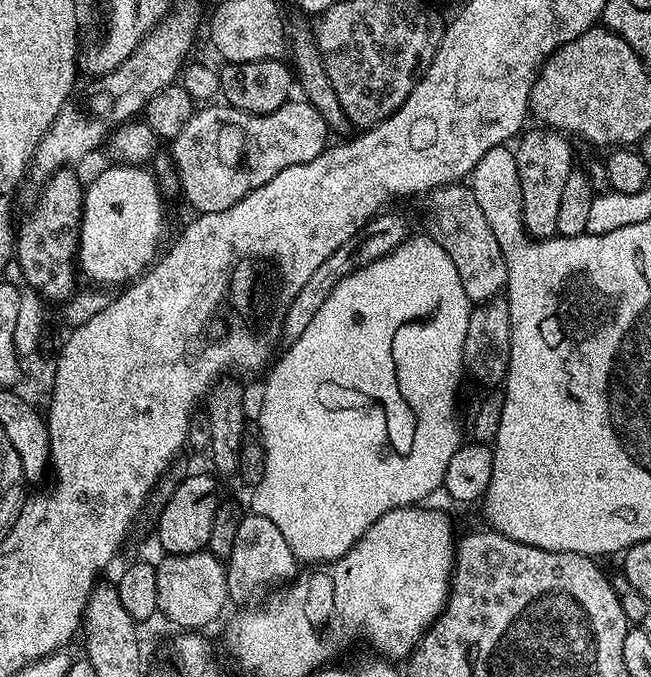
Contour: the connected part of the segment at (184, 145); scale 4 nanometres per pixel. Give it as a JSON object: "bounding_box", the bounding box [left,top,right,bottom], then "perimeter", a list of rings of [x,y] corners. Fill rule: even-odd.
{"bounding_box":[170,100,330,213],"perimeter":[[[289,100],[278,110],[266,115],[254,115],[229,104],[221,105],[202,109],[199,107],[193,111],[185,129],[170,144],[170,156],[173,167],[176,173],[178,172],[182,192],[187,202],[195,209],[195,213],[217,213],[228,209],[258,186],[270,182],[271,178],[276,177],[286,167],[313,161],[328,146],[326,140],[330,137],[329,126],[308,101]]]}

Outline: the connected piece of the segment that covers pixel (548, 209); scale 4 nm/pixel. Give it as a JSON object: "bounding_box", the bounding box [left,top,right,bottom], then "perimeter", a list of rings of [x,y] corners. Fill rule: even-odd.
{"bounding_box":[515,126,574,240],"perimeter":[[[536,126],[533,132],[525,131],[515,145],[518,178],[522,190],[522,218],[524,229],[533,240],[550,240],[556,235],[558,205],[562,199],[566,178],[574,171],[569,137],[555,130]]]}

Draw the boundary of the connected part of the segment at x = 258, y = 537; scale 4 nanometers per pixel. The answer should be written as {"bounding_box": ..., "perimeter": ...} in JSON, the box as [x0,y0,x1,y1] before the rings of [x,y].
{"bounding_box":[226,514,298,596],"perimeter":[[[244,514],[238,522],[234,547],[230,550],[230,558],[226,561],[226,571],[229,593],[245,592],[246,595],[252,596],[255,592],[262,591],[263,588],[268,590],[273,586],[283,585],[280,584],[283,580],[291,581],[297,575],[298,561],[292,548],[286,542],[286,538],[282,538],[278,526],[274,526],[270,518]]]}

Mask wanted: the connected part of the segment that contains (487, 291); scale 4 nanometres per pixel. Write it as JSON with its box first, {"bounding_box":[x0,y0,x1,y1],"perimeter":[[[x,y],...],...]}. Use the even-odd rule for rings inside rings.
{"bounding_box":[426,182,508,305],"perimeter":[[[464,182],[447,184],[431,192],[427,200],[428,212],[432,215],[432,221],[426,229],[427,235],[436,240],[446,254],[450,254],[450,262],[454,262],[458,270],[458,278],[462,278],[462,290],[466,290],[466,298],[477,305],[499,297],[508,287],[506,258],[471,187]]]}

